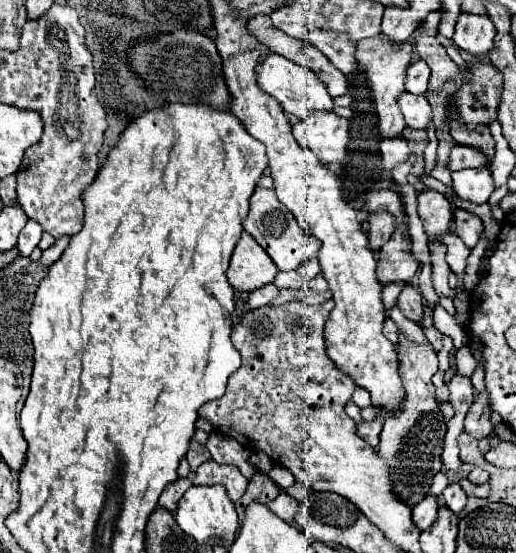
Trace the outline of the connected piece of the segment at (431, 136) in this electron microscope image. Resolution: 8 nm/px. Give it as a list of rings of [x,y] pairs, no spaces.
[[[433,122],[429,123],[426,131],[429,143],[426,146],[423,154],[425,160],[424,174],[429,176],[437,159],[437,147],[438,147],[438,141],[435,135],[435,125]]]

